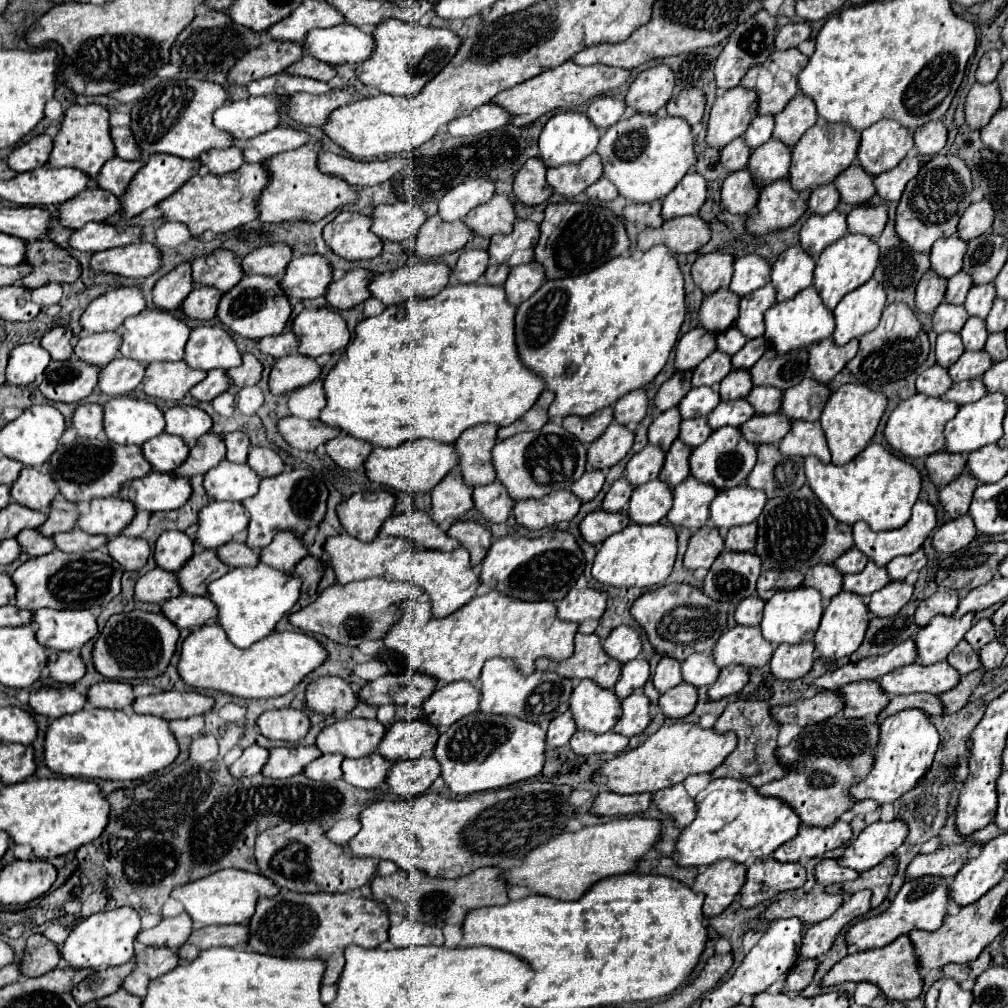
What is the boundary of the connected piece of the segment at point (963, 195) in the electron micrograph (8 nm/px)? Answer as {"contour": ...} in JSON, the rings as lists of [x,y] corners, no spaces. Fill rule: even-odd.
{"contour":[[[934,156],[922,164],[916,178],[912,178],[896,208],[896,234],[904,244],[916,252],[930,252],[932,244],[940,238],[956,234],[956,224],[964,210],[970,206],[972,178],[970,170],[958,156]]]}

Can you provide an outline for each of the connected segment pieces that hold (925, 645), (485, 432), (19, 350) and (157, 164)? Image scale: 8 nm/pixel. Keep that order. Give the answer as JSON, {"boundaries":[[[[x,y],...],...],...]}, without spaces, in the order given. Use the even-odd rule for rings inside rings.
{"boundaries":[[[[968,612],[960,618],[956,616],[934,616],[928,626],[924,626],[916,636],[918,662],[934,664],[946,660],[948,652],[956,648],[956,644],[964,638],[964,634],[972,628],[974,614]]],[[[478,424],[476,428],[468,428],[468,432],[464,432],[464,436],[454,444],[464,484],[474,488],[496,480],[490,462],[490,450],[496,444],[496,430],[496,424]]],[[[20,344],[10,352],[8,368],[6,368],[6,378],[10,384],[30,384],[34,382],[48,366],[50,356],[40,344]]],[[[150,156],[146,166],[130,182],[130,186],[128,186],[128,190],[122,198],[122,208],[124,208],[126,218],[132,218],[132,216],[144,212],[150,206],[160,204],[164,198],[174,194],[188,178],[198,174],[198,170],[200,170],[198,158],[196,160],[180,160],[178,156]]]]}

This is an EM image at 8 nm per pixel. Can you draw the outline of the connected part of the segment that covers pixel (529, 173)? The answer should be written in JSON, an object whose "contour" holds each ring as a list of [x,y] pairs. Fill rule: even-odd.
{"contour":[[[528,158],[514,178],[514,198],[524,206],[538,206],[550,198],[546,166],[538,158]]]}

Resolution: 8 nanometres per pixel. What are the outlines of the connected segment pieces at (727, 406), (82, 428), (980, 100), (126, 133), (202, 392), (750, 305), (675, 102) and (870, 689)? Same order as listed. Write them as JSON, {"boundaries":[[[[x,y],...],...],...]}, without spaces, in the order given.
{"boundaries":[[[[728,400],[728,402],[720,402],[718,408],[712,414],[708,414],[708,426],[712,430],[718,430],[722,426],[738,428],[752,416],[754,416],[754,410],[746,400]]],[[[80,404],[72,414],[72,426],[78,436],[96,438],[102,432],[102,408],[98,404]]],[[[996,82],[990,84],[974,84],[966,96],[964,104],[964,116],[966,116],[966,126],[970,130],[982,130],[994,112],[1000,108],[1000,90]]],[[[128,126],[112,128],[112,140],[116,146],[116,154],[122,160],[140,160],[140,148],[136,148],[136,140]]],[[[212,370],[206,374],[206,378],[202,382],[198,382],[192,390],[190,396],[196,402],[212,402],[218,394],[226,392],[230,388],[230,382],[226,378],[224,370]]],[[[766,284],[764,288],[758,288],[756,292],[744,296],[740,300],[740,314],[738,314],[738,320],[734,322],[736,328],[740,328],[740,332],[748,338],[748,340],[754,340],[754,338],[760,338],[764,336],[764,312],[776,304],[776,298],[774,298],[774,288],[772,284]]],[[[698,88],[682,90],[678,96],[674,96],[666,106],[668,116],[678,116],[688,120],[690,126],[696,126],[704,116],[704,94]]],[[[860,680],[856,684],[846,684],[840,688],[844,698],[844,716],[848,718],[866,718],[878,716],[890,702],[890,696],[880,692],[878,680]]]]}

